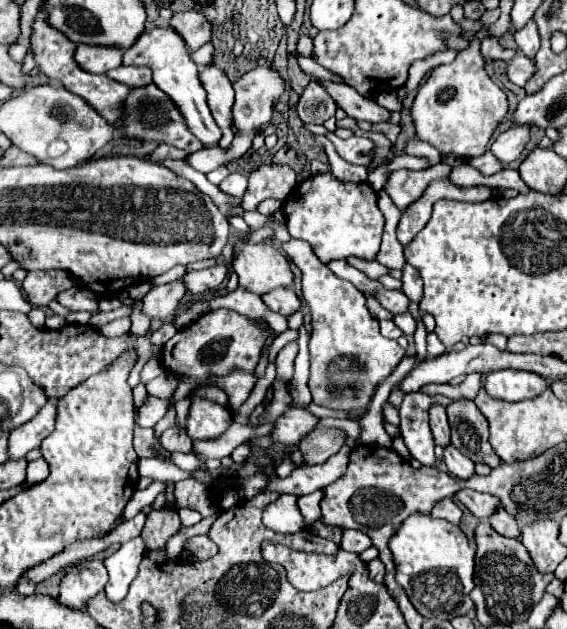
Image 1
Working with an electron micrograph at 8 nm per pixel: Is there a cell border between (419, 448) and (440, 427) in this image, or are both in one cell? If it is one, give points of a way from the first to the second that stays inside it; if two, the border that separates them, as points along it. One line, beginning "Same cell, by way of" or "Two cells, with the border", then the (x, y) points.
Two cells, with the border (437, 445), (434, 440), (434, 435), (432, 434), (432, 429), (429, 425), (429, 411), (433, 409), (435, 405), (445, 407)

